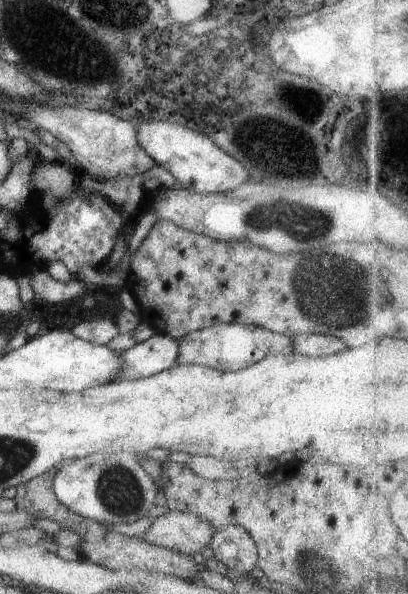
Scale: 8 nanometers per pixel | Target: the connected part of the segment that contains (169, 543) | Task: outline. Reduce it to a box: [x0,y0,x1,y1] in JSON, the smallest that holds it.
[143,511,216,556]

